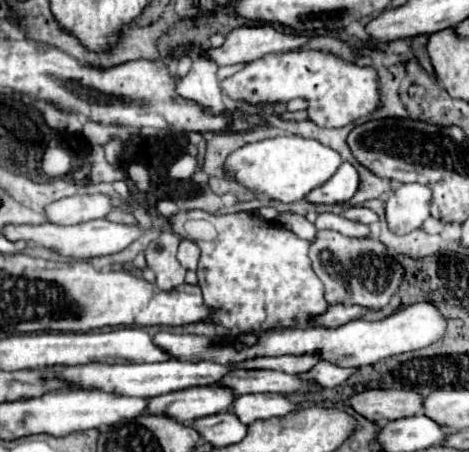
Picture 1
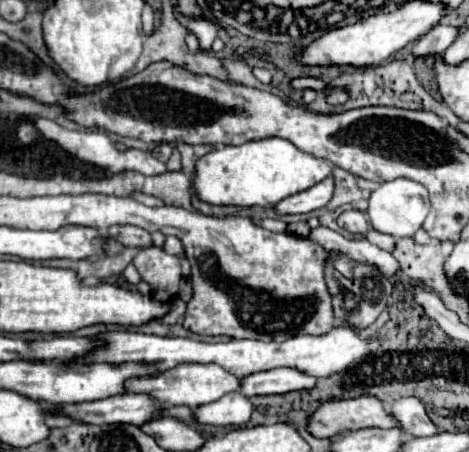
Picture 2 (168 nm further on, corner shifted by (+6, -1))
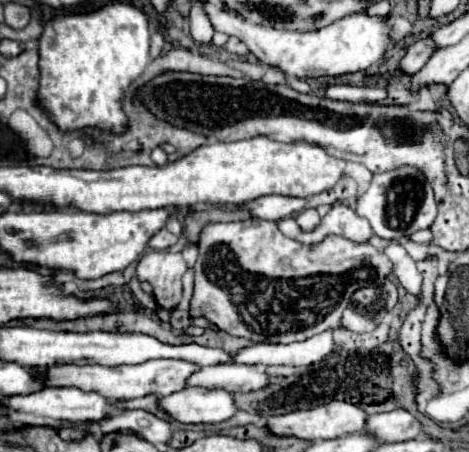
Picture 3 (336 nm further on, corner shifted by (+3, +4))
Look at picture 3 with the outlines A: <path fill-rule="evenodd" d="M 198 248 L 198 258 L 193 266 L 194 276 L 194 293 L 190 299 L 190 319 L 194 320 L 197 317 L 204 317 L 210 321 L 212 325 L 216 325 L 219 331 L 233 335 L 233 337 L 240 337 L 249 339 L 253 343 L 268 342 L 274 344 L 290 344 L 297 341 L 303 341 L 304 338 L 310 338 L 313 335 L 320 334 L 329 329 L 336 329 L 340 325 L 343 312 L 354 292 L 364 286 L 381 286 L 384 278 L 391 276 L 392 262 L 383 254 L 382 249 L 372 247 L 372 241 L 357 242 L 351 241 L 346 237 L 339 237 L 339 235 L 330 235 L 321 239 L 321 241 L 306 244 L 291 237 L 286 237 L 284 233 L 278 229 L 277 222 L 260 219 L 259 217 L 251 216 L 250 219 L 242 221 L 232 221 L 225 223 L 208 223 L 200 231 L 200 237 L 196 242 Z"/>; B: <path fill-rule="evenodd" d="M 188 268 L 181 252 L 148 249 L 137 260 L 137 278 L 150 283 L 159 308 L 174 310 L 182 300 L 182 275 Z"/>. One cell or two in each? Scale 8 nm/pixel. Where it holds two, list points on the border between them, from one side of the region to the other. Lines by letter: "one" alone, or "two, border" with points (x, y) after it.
A: one
B: one

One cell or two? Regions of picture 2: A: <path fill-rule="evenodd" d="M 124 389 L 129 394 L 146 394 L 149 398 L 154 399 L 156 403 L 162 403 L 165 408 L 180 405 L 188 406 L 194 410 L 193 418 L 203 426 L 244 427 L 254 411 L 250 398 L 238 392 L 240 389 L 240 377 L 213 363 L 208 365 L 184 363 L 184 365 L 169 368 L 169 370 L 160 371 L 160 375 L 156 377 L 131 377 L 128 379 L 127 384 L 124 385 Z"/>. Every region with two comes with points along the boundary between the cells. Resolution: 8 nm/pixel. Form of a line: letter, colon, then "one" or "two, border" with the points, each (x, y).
A: two, border (237, 391), (225, 393), (216, 400), (201, 404), (193, 409)

